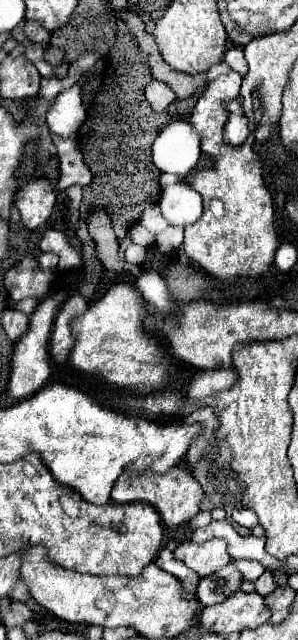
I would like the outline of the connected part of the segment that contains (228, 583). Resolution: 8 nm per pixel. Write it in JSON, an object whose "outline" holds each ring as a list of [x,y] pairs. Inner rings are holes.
{"outline":[[[233,562],[223,566],[217,574],[209,574],[199,580],[197,592],[201,606],[215,606],[225,602],[241,588],[241,572]]]}

